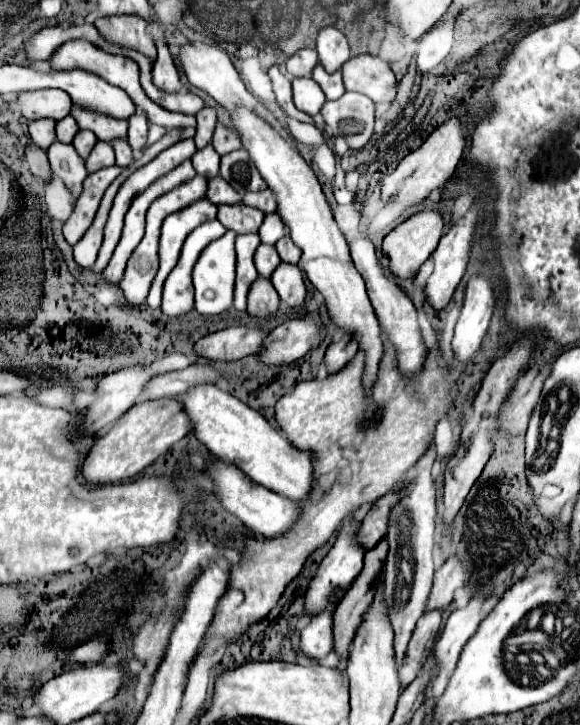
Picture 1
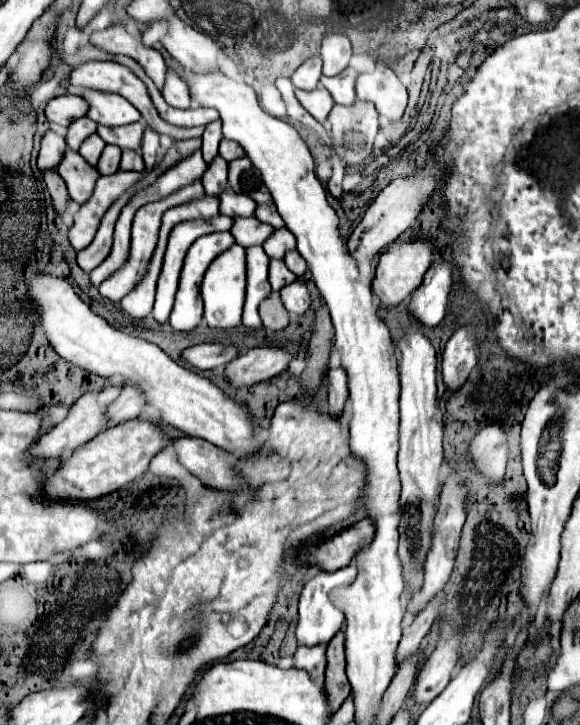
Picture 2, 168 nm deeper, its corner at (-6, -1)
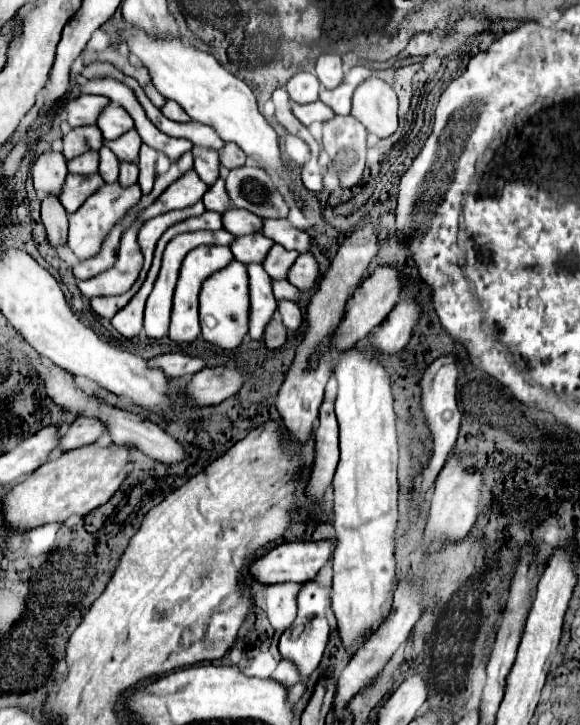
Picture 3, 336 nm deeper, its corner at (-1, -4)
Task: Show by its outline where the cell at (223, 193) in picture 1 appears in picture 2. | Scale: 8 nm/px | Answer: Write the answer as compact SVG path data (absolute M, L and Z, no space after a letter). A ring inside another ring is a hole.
M227 188L221 196L221 214L227 214L229 218L237 218L237 216L253 216L255 214L255 206L257 202L243 196L243 194L235 194L231 188Z

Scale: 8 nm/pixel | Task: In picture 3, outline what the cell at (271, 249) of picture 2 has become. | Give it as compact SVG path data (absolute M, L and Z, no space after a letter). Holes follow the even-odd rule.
M274 243L266 259L262 261L262 267L270 277L286 277L286 269L290 269L296 257L298 257L298 251L288 251L282 245Z

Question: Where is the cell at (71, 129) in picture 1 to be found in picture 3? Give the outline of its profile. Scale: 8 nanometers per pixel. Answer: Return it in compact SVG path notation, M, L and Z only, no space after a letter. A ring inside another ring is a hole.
M96 125L76 127L64 135L64 157L66 159L74 159L90 149L98 151L100 147L102 147L102 133Z

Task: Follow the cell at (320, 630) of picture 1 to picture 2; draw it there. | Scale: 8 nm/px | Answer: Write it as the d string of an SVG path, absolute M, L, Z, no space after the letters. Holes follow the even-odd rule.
M325 644L307 648L307 646L299 646L297 652L293 654L293 668L299 670L307 670L311 676L323 676L325 672Z

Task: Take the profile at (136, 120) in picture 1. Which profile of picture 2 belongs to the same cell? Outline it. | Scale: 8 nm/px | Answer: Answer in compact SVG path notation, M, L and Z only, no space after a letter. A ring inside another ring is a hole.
M147 128L143 134L143 146L141 146L141 156L145 160L147 172L153 170L153 166L157 162L157 148L159 148L159 134L155 134L151 128Z

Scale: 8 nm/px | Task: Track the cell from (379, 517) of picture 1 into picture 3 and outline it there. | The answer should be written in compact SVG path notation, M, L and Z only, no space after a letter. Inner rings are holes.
M294 541L294 543L282 543L278 547L274 547L272 551L268 551L264 557L256 559L250 567L250 573L268 585L274 583L306 583L312 581L320 569L332 559L334 553L334 545L330 541Z

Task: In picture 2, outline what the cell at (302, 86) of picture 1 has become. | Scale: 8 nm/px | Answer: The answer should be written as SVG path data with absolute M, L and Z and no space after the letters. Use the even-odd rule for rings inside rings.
M319 86L317 90L311 90L311 92L305 92L305 90L295 90L297 94L297 100L301 102L301 106L319 122L323 122L331 108L333 108L333 98L327 94L327 90L323 90L323 86Z

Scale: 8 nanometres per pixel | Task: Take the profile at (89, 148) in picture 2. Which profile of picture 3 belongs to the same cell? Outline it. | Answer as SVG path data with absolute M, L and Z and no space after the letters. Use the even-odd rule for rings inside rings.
M86 151L72 161L68 161L68 171L70 173L80 173L80 175L92 175L98 171L98 151Z

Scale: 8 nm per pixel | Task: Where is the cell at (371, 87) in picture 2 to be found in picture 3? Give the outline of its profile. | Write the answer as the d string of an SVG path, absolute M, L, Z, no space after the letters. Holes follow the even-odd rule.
M378 77L360 83L352 97L352 111L370 133L388 137L398 129L398 97L392 85Z

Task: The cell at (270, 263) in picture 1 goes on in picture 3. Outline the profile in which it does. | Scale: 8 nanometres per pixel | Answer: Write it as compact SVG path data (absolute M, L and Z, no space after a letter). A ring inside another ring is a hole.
M274 279L272 281L272 289L274 289L274 297L280 301L280 299L290 299L290 301L298 301L300 297L300 291L290 285L286 279Z

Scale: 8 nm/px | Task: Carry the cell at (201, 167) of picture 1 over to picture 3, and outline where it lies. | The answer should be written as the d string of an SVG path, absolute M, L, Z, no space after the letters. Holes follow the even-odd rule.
M218 177L214 185L208 187L208 191L204 193L202 197L204 205L208 211L218 211L218 213L224 213L226 209L230 209L230 197L226 197L226 189L224 189L224 179Z

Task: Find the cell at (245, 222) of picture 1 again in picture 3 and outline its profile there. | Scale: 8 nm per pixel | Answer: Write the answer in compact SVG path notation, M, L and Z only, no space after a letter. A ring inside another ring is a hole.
M260 231L258 233L250 233L250 235L240 235L234 239L234 243L230 245L234 259L242 261L244 265L248 265L248 261L258 261L262 263L262 257L266 257L268 249L274 245L272 239L264 237Z

